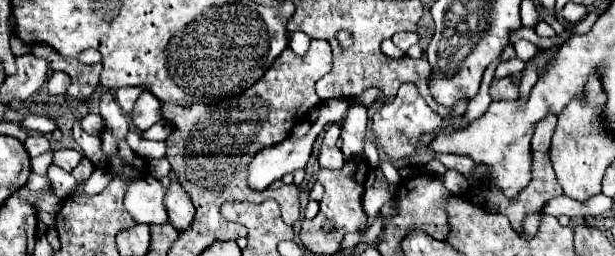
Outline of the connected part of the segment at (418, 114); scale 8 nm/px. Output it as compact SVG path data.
M413 83L401 85L399 93L393 99L385 101L373 115L375 143L391 161L399 161L403 157L413 155L423 135L439 133L441 129L445 129L445 121L425 103L425 99L421 99L421 93Z

